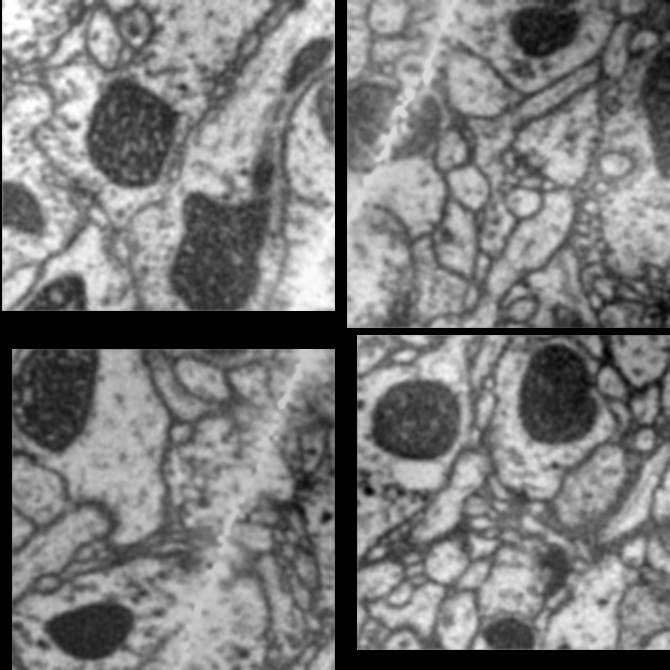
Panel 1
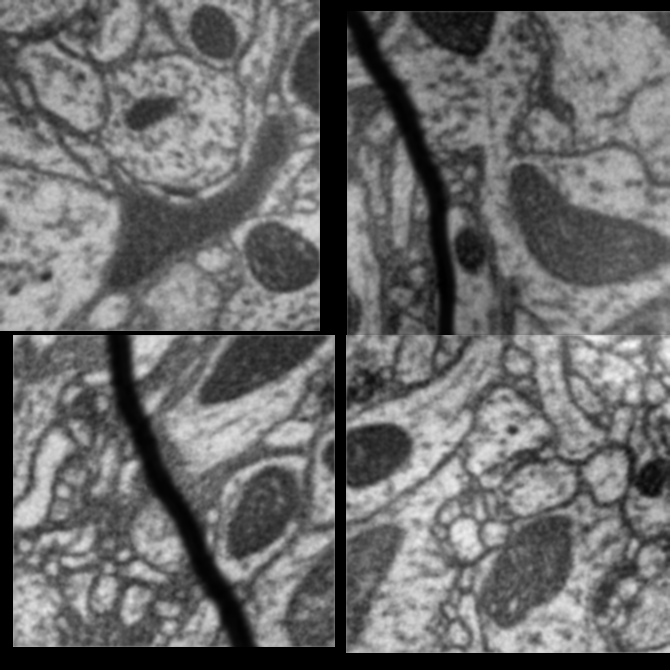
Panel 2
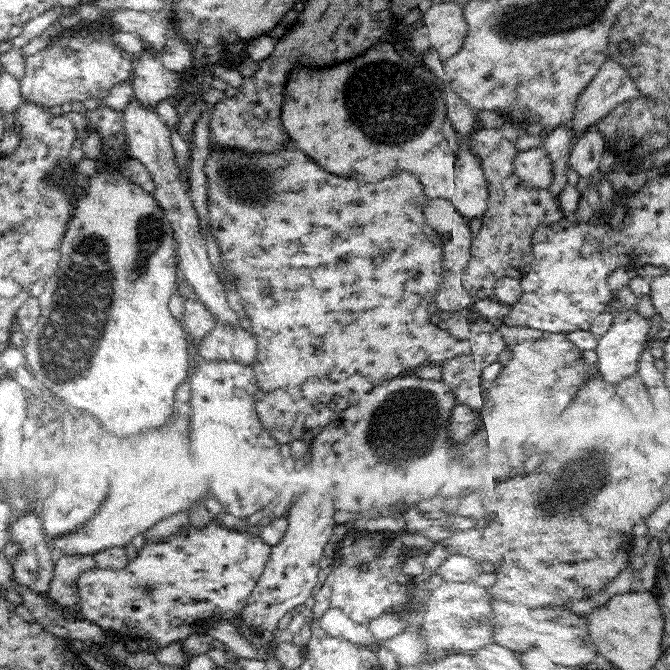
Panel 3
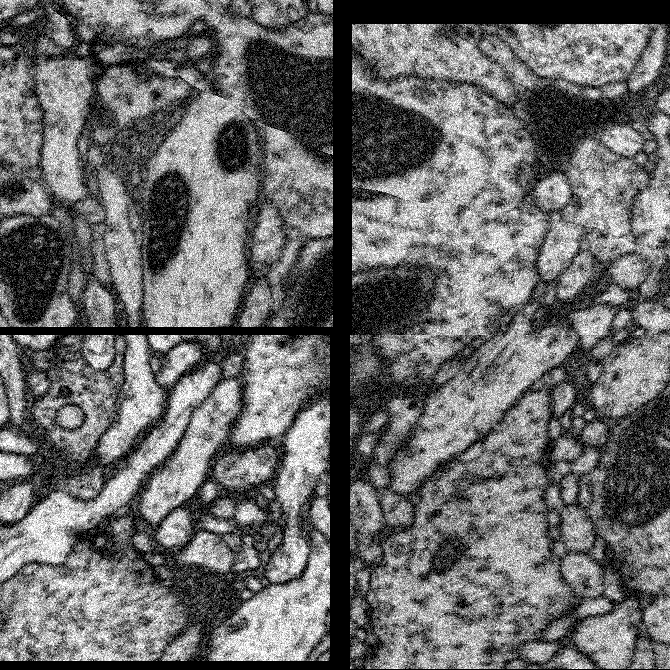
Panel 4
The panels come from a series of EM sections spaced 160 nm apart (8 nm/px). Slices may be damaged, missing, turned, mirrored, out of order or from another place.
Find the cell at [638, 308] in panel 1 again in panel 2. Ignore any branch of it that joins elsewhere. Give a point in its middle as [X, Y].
[608, 472]

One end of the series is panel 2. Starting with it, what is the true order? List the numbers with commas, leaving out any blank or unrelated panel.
2, 4, 3, 1

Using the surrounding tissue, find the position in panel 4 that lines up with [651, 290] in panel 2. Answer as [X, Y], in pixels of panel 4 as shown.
[393, 182]

